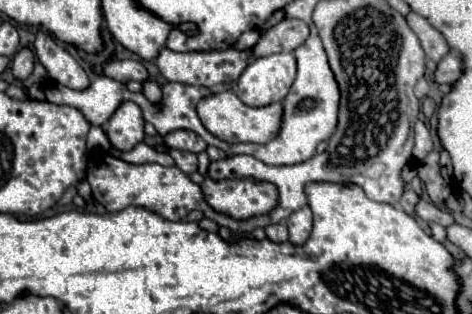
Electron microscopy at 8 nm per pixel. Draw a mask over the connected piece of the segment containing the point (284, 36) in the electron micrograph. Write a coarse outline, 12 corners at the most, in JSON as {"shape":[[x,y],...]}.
{"shape":[[283,19],[259,37],[255,57],[295,51],[309,37],[301,19]]}

